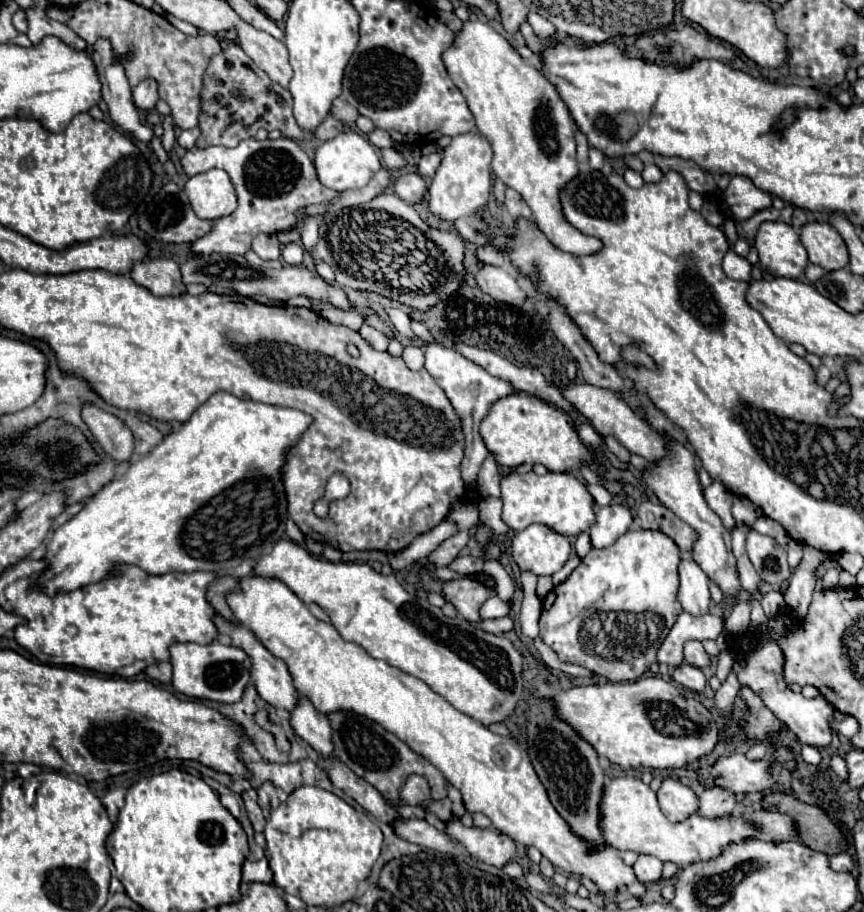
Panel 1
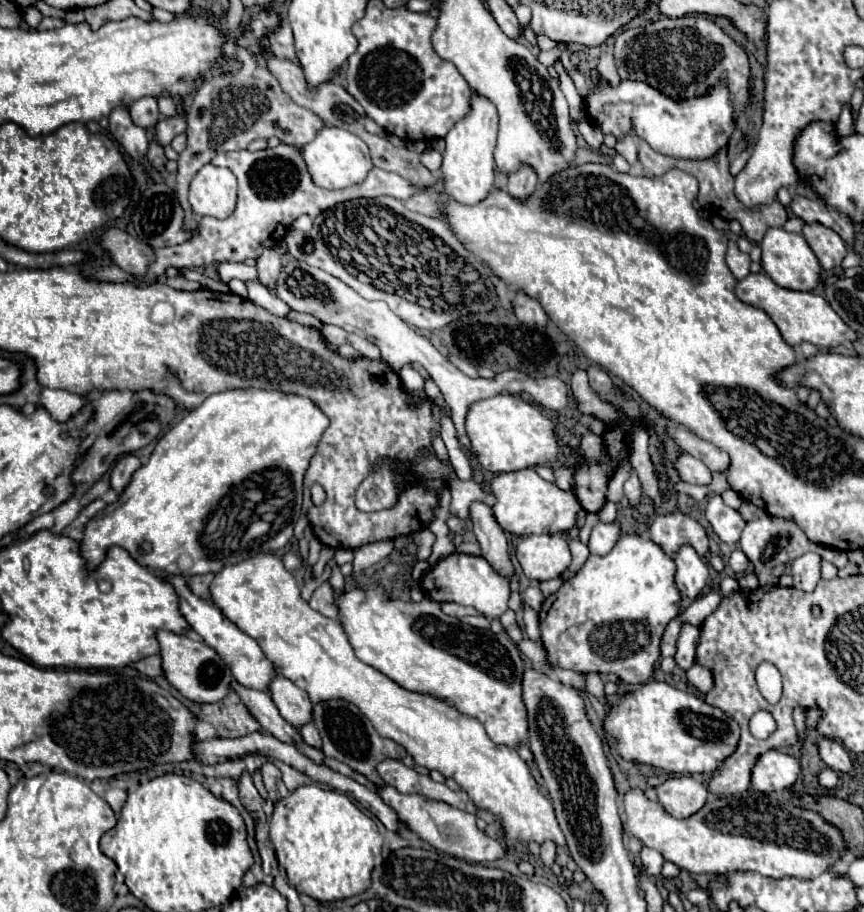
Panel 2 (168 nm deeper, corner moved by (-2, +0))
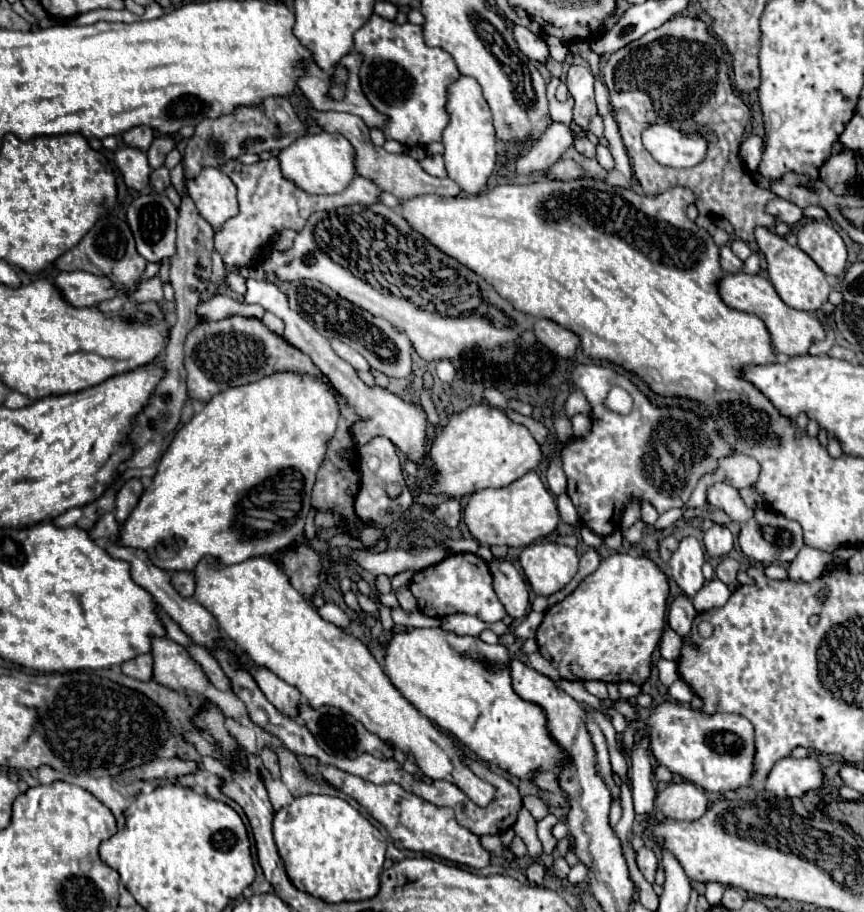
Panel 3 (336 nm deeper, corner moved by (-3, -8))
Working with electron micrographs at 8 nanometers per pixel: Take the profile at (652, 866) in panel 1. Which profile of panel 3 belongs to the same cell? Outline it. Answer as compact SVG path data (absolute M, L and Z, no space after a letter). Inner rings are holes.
M641 847L637 851L637 865L639 865L641 873L645 875L645 879L649 883L653 883L655 881L655 869L657 869L657 857L655 857L651 847Z

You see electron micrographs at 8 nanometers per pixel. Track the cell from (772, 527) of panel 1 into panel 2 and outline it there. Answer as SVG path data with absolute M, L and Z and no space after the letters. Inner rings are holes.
M712 495L706 507L706 519L710 521L712 529L716 531L716 535L724 541L724 543L738 543L740 533L746 525L746 521L742 519L742 515L728 507L720 495Z

